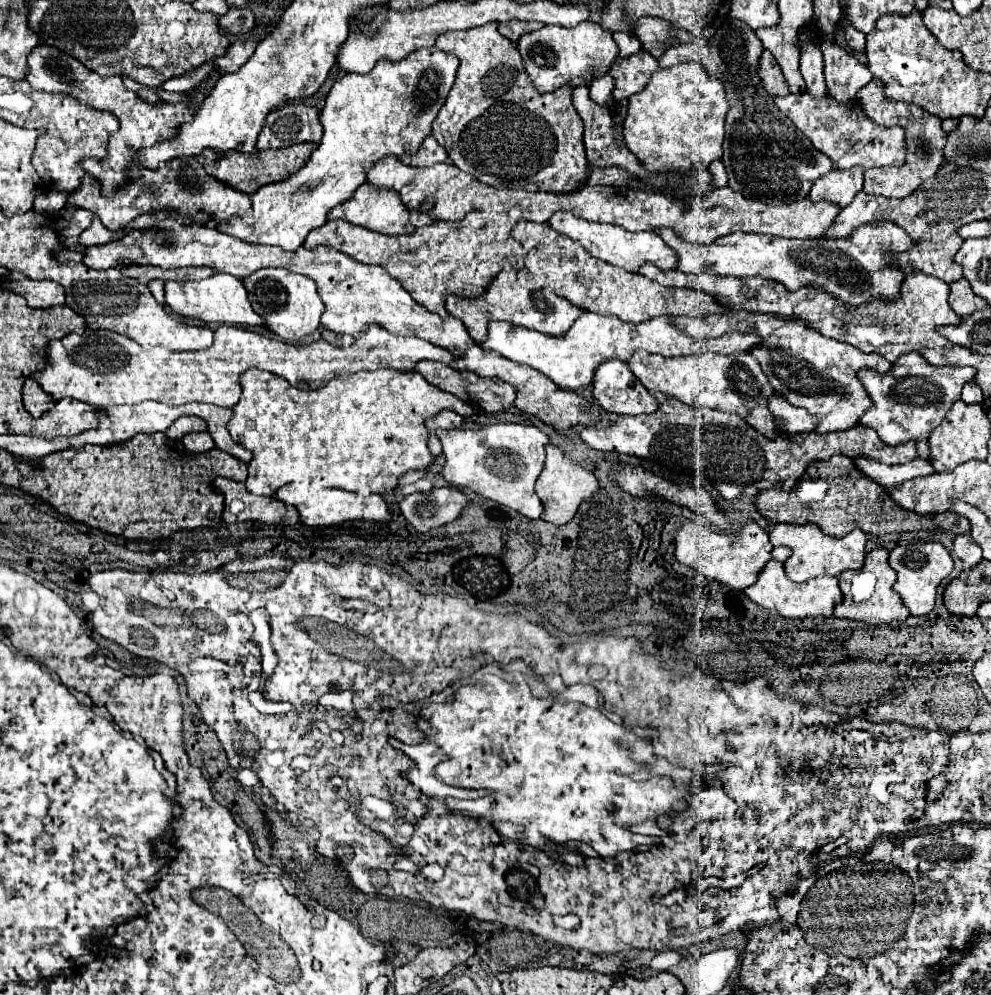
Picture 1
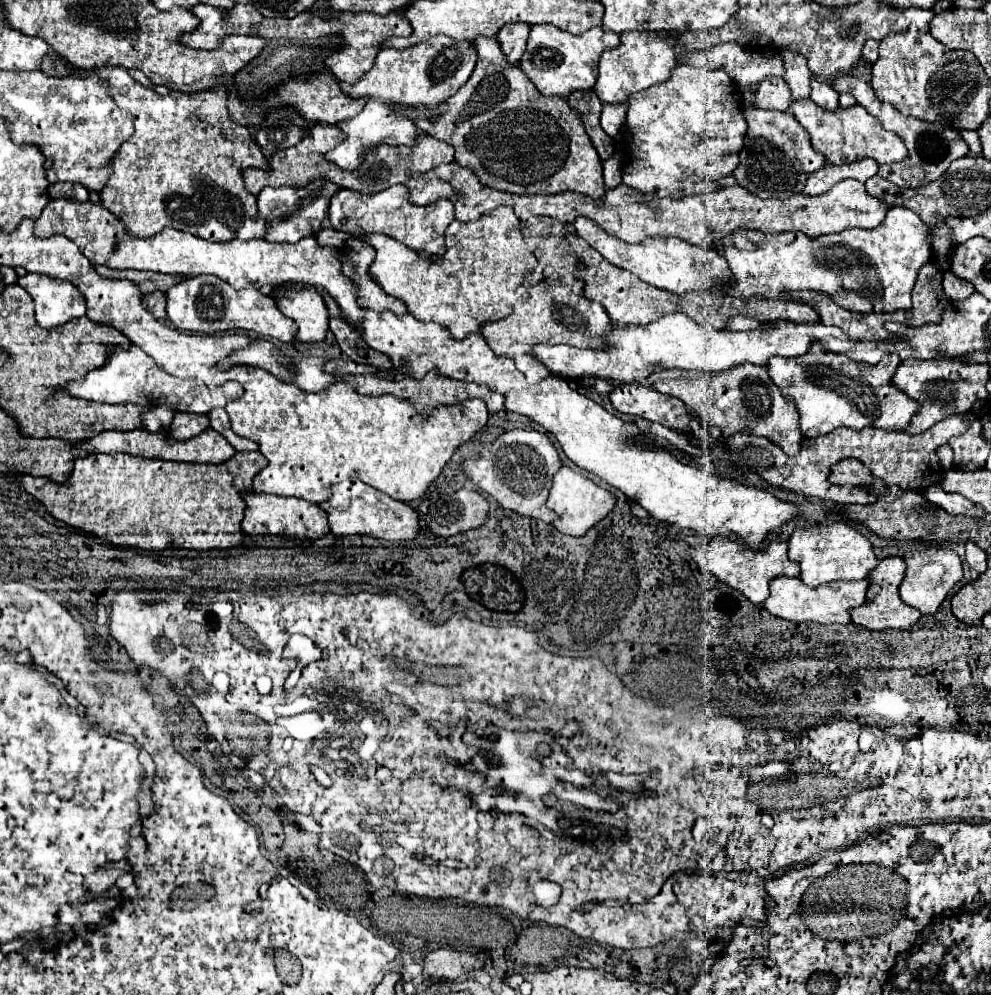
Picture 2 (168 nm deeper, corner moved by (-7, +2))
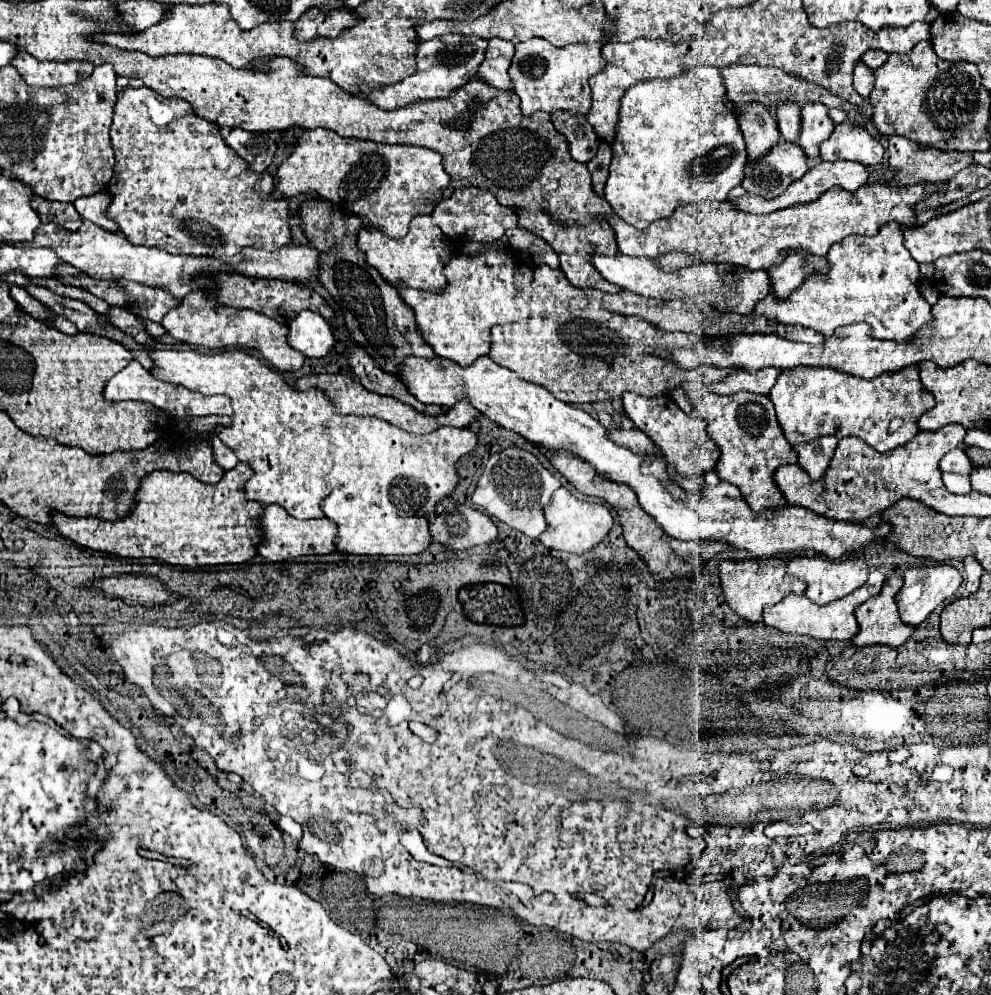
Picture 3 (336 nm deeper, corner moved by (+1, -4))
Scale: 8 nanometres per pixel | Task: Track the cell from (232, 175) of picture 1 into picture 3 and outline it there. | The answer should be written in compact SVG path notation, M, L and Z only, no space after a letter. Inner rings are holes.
M315 128L315 130L303 130L293 152L281 162L281 166L277 168L277 186L275 190L271 192L271 198L291 198L291 196L299 196L299 194L313 194L313 196L319 196L323 200L329 200L331 204L337 204L341 210L351 210L355 214L361 214L365 216L373 226L379 226L385 234L393 236L393 238L399 238L399 236L405 236L407 230L409 230L409 224L413 220L415 214L431 214L433 208L437 206L437 202L443 198L443 190L449 186L451 178L447 176L447 172L443 170L443 162L441 162L441 156L431 150L431 148L419 148L419 146L407 146L407 144L375 144L371 140L359 140L359 138L343 138L339 134L335 134L333 130L323 130L323 128Z

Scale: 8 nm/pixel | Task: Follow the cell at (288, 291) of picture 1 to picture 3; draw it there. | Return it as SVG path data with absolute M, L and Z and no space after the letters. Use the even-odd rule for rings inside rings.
M311 310L299 312L293 320L289 320L287 326L289 326L287 336L289 344L307 358L321 358L335 344L329 322L325 322L319 314Z

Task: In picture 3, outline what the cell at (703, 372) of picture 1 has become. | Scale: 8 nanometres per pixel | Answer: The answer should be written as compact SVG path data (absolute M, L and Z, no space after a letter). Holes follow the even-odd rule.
M741 390L729 396L711 392L687 392L687 398L693 404L695 414L707 420L709 438L721 450L721 458L715 466L719 478L735 484L753 510L783 506L785 498L771 476L773 470L779 468L779 464L795 464L797 456L793 456L791 444L787 442L787 438L783 438L783 430L777 424L775 408L771 406L769 396Z

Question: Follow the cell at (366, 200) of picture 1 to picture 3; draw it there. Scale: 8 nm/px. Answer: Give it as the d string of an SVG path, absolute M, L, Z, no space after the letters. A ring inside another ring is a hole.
M345 212L345 214L361 218L361 222L365 224L365 228L361 228L357 234L357 246L367 256L367 262L375 266L387 282L391 282L393 286L413 286L423 290L441 290L445 286L443 266L449 258L449 248L445 244L445 236L441 228L433 224L429 214L415 216L415 224L409 226L407 236L397 240L389 238L381 228L369 224L367 218L353 212Z

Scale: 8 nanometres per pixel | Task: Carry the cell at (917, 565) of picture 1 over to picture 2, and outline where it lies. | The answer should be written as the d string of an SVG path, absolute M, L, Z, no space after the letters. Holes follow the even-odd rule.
M927 548L927 550L907 552L905 564L907 564L907 572L899 586L899 596L907 606L919 610L921 614L935 614L941 602L947 598L949 590L963 578L961 558L953 550L945 550L945 548Z

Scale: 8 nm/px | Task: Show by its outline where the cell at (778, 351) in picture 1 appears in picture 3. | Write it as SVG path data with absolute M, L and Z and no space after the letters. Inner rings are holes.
M797 366L779 374L769 398L789 444L813 442L821 436L857 436L877 452L887 452L909 442L919 432L915 426L919 416L935 404L931 394L919 386L917 366L883 372L871 380L829 366Z

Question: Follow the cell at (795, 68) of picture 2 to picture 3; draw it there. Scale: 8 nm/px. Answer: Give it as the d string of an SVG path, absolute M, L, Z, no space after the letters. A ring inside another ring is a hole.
M781 102L781 106L775 108L775 118L777 118L777 126L779 132L785 140L795 140L797 132L799 132L799 124L801 124L801 114L799 114L801 106L797 102Z

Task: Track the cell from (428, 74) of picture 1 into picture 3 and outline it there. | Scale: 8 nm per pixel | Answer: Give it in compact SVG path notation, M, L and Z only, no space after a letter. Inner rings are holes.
M449 34L449 36L439 36L429 42L419 44L417 54L415 54L415 72L395 84L383 84L383 86L369 86L365 80L359 82L361 94L373 102L379 108L401 108L409 102L415 100L433 100L433 98L447 98L451 90L457 90L465 82L469 82L485 56L487 40L481 38L467 38L459 34Z

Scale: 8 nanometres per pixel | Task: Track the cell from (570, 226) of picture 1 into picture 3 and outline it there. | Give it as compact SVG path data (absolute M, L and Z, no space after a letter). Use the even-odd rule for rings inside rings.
M593 254L591 264L599 270L599 274L625 290L635 294L643 294L647 298L659 300L685 300L695 304L709 304L719 312L735 312L735 314L751 314L755 304L767 296L771 282L765 270L751 270L745 266L727 266L717 262L703 262L685 266L679 270L663 270L653 258L635 258L635 256L601 256Z

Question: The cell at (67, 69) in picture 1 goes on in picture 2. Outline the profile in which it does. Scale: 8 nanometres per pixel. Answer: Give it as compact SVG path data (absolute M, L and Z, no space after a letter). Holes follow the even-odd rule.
M100 68L97 74L99 78L109 80L109 92L115 104L123 110L129 110L135 122L135 134L121 146L111 164L113 176L99 194L101 204L111 214L115 214L133 236L147 238L155 232L161 232L165 226L195 234L211 242L227 242L235 238L251 240L265 236L267 220L259 216L257 198L245 190L241 170L269 170L269 162L265 160L261 148L253 142L247 128L235 124L229 118L227 88L223 84L197 94L169 92L167 96L161 96L133 80L125 68Z

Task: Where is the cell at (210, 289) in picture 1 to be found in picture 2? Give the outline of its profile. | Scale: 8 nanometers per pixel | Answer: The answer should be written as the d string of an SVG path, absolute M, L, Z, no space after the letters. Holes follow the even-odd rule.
M207 274L185 278L183 282L167 290L167 318L175 324L177 330L183 332L217 334L227 330L249 330L257 332L259 336L269 336L285 344L295 342L295 322L279 312L271 296L263 296L253 286L245 290L235 290L225 280Z

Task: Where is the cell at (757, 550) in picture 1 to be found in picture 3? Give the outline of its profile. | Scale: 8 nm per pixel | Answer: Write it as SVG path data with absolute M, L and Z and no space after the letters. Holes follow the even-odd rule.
M781 558L765 560L719 560L719 580L725 602L745 620L759 622L765 606L779 602L785 594L805 592L805 582L787 572L787 564Z

